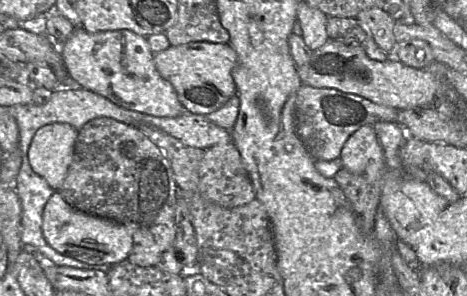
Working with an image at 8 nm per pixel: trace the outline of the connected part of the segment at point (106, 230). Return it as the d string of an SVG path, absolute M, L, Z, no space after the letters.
M57 191L44 207L42 232L46 242L57 252L90 265L123 262L133 244L132 234L124 225L74 209Z

